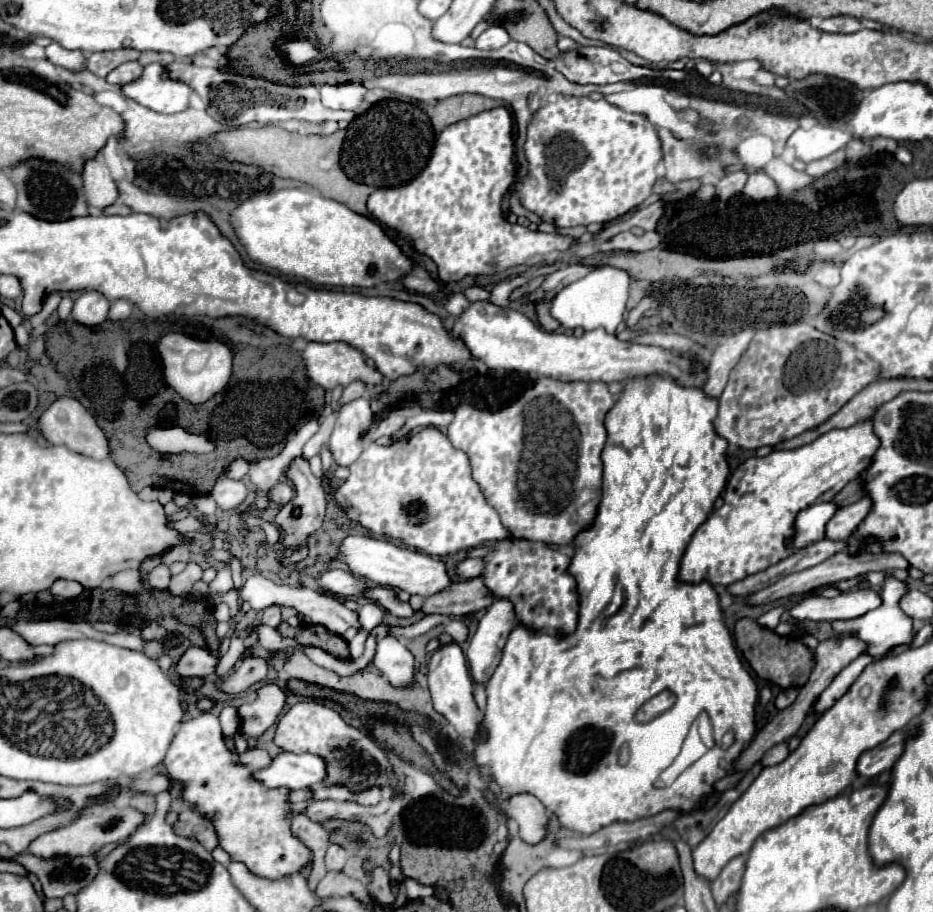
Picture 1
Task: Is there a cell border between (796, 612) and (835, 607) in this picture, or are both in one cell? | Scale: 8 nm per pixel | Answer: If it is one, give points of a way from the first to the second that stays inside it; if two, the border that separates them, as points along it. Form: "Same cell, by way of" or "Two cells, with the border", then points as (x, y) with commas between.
Same cell, by way of (816, 606)

